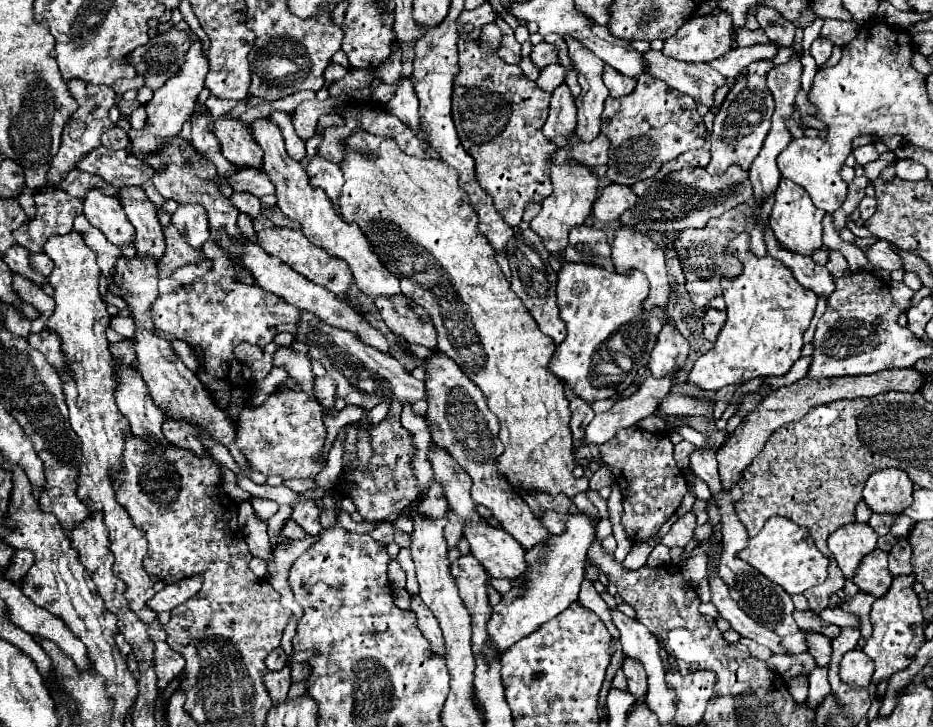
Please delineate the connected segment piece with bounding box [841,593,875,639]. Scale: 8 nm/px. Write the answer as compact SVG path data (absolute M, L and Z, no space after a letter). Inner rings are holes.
M857 593L851 601L845 601L841 605L843 611L849 611L853 615L857 615L861 619L861 637L863 639L869 639L871 637L871 623L869 623L869 611L871 611L871 605L873 605L873 597L871 595L863 595L863 593Z

